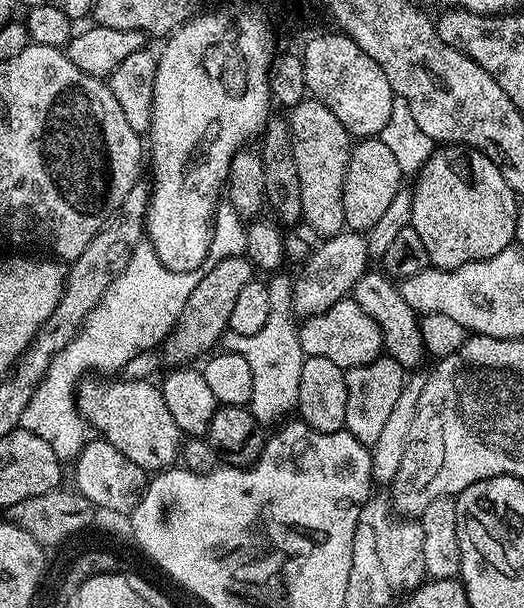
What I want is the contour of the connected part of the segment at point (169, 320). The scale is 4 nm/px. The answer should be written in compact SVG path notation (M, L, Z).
M137 244L127 266L115 282L111 282L101 301L89 311L73 340L51 358L45 377L23 410L20 427L31 434L39 434L61 461L76 458L87 440L87 421L77 408L77 385L90 374L120 373L131 358L156 349L177 327L177 319L198 279L197 272L173 272L165 268L152 244Z

